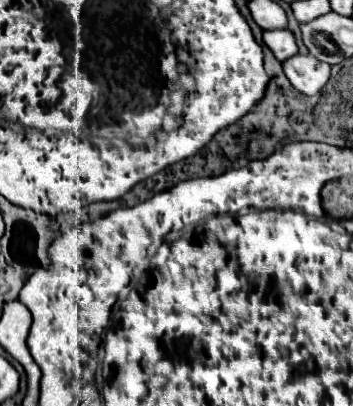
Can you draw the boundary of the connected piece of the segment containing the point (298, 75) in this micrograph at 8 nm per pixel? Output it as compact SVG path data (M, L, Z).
M310 55L290 57L288 61L282 61L282 69L290 85L304 95L320 93L320 89L330 79L330 65Z

